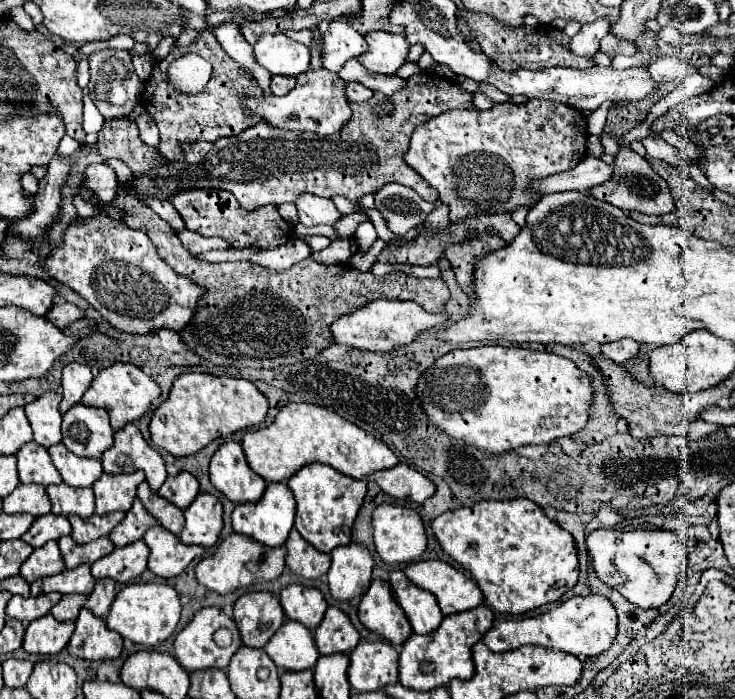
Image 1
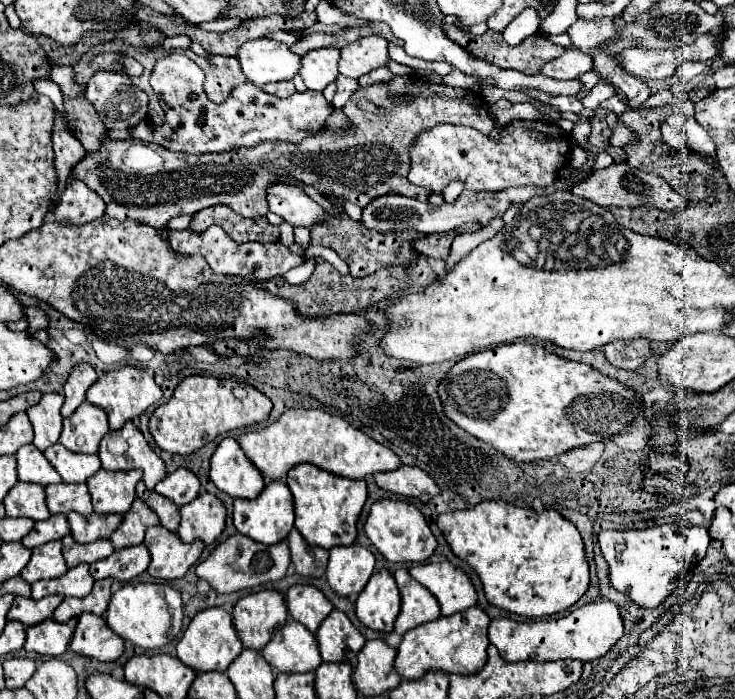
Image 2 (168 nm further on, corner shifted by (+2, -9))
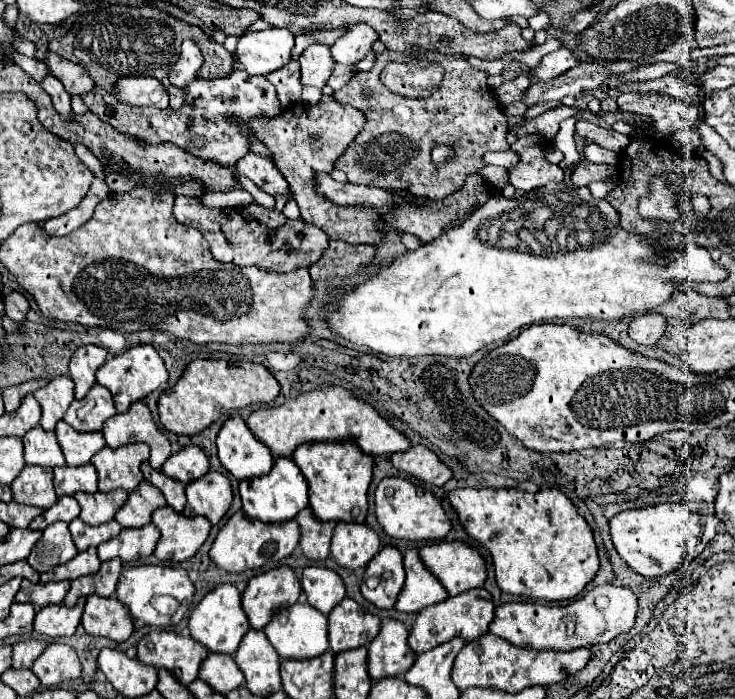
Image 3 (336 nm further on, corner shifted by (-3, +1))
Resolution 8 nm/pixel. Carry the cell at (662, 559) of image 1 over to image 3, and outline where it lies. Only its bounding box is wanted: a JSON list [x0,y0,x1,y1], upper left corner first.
[611,503,719,579]

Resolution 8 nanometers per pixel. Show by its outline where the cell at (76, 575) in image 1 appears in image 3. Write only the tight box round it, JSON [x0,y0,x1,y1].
[41,549,101,583]

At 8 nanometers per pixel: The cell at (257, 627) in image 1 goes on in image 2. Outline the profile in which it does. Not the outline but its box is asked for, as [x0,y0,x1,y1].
[234,589,288,651]

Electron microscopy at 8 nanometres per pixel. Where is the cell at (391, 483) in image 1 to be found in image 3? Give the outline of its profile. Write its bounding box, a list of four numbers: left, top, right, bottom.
[391,445,451,485]

